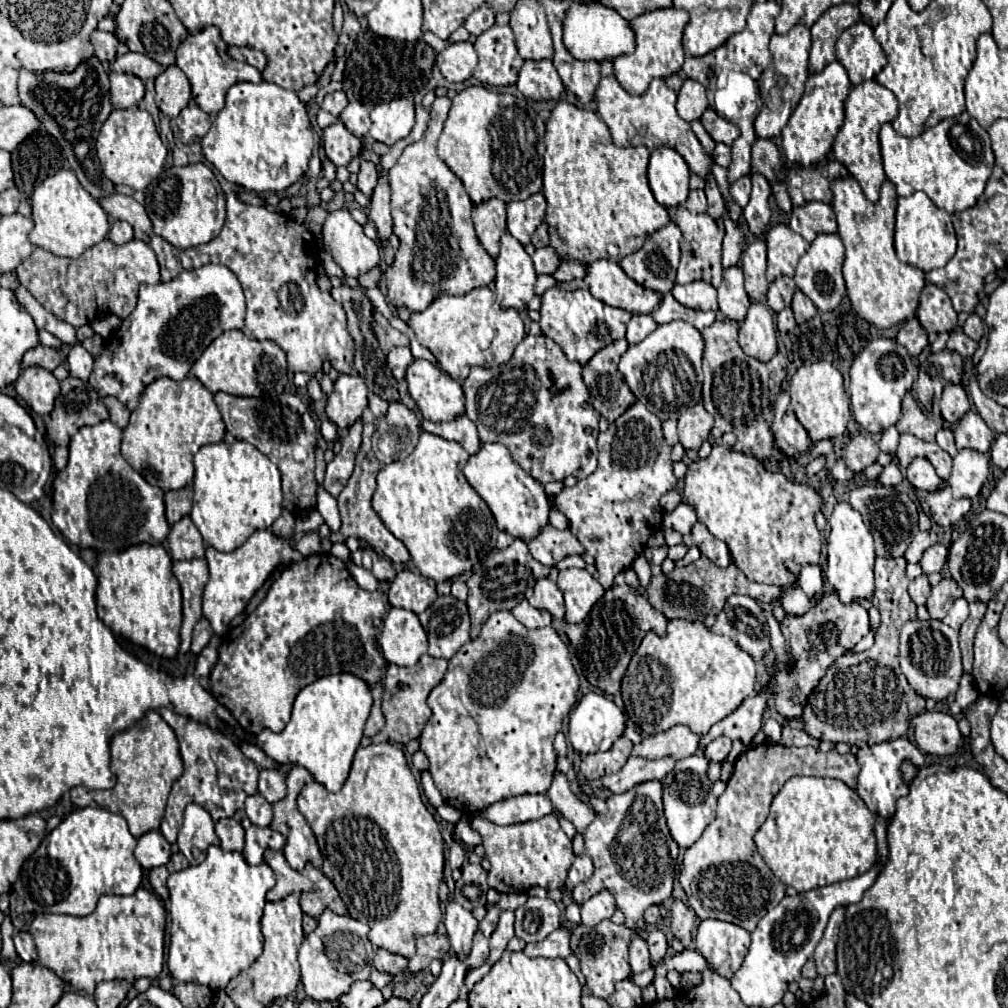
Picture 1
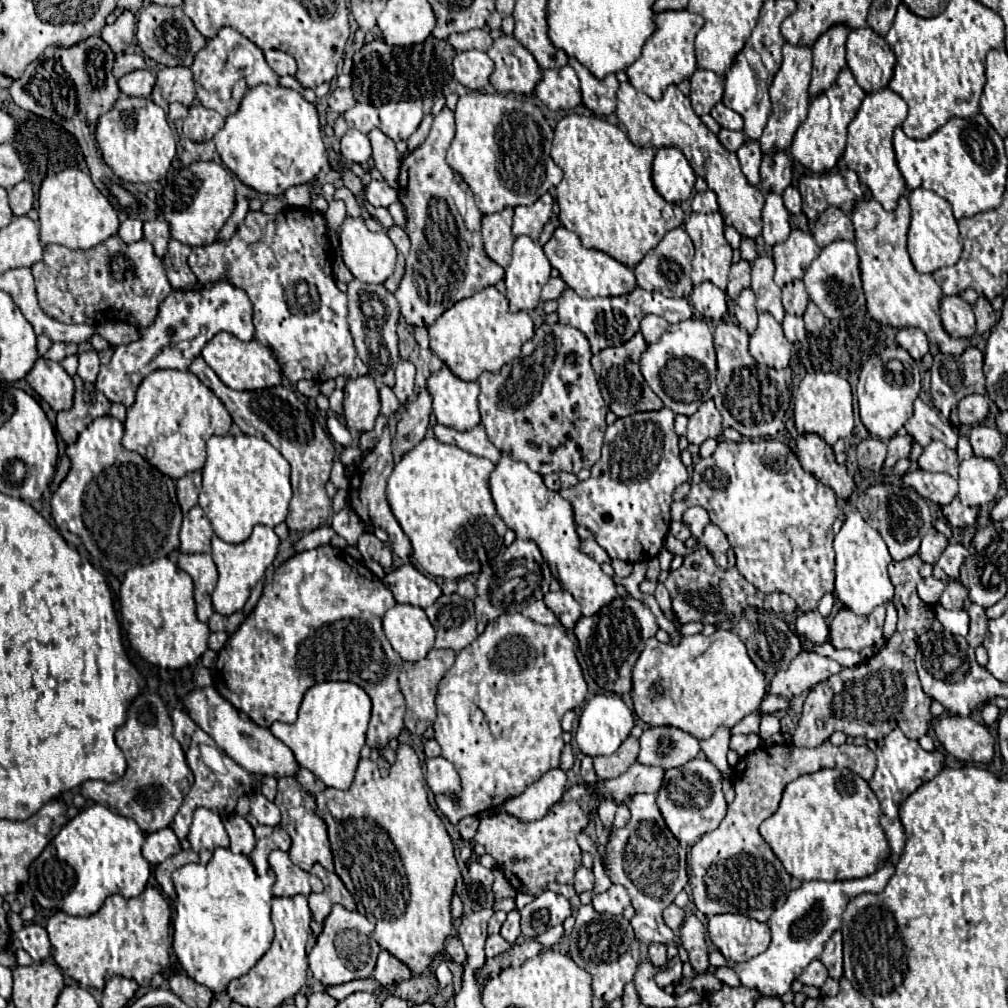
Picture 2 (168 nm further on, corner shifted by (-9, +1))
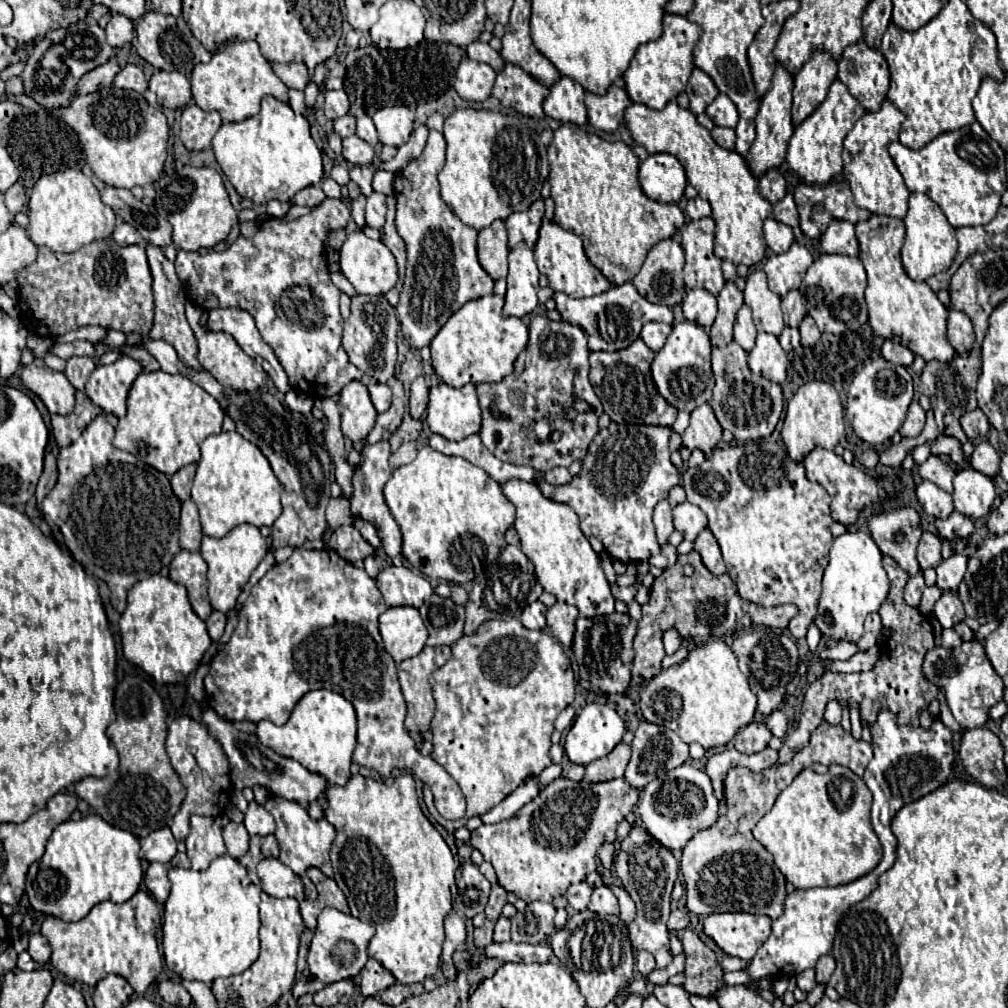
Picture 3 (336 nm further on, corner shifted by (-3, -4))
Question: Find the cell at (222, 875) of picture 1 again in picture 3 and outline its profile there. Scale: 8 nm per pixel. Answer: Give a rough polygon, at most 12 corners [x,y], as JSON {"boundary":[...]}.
{"boundary":[[232,857],[170,869],[162,947],[212,985],[260,953],[260,889]]}

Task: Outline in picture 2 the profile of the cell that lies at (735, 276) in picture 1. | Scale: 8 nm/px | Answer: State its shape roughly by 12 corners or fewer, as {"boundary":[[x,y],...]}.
{"boundary":[[742,290],[736,300],[734,316],[738,326],[754,334],[758,314],[754,292]]}

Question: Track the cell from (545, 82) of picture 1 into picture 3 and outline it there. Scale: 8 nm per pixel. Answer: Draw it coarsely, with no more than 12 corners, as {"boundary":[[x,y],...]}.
{"boundary":[[562,77],[546,95],[544,113],[586,123],[584,87]]}

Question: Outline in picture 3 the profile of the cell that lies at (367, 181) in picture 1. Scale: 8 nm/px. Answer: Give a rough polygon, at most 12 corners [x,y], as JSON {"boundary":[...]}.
{"boundary":[[372,191],[366,203],[366,225],[382,229],[386,195]]}

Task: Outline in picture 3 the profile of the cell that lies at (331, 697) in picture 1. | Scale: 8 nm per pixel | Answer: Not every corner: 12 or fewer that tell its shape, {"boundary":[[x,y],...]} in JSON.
{"boundary":[[334,691],[306,693],[282,727],[256,735],[328,785],[352,775],[356,711]]}

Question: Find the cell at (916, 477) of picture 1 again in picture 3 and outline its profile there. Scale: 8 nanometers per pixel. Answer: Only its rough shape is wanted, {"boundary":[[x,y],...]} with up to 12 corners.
{"boundary":[[932,481],[916,485],[928,515],[946,519],[954,511],[952,495]]}

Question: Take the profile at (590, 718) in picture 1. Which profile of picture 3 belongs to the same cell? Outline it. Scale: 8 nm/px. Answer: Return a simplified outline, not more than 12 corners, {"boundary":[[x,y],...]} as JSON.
{"boundary":[[590,703],[568,731],[572,763],[606,757],[626,733],[614,707]]}

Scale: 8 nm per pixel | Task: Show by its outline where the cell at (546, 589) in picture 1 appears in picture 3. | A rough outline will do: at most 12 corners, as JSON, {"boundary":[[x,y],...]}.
{"boundary":[[554,603],[546,613],[552,635],[572,645],[578,609]]}

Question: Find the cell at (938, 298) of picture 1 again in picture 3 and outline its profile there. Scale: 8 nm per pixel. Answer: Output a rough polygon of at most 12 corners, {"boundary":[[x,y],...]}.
{"boundary":[[948,309],[948,343],[966,353],[976,337],[972,321]]}

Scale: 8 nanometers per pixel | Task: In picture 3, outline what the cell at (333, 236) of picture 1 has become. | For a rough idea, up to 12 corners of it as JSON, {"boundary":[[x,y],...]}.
{"boundary":[[360,229],[340,249],[356,293],[382,295],[398,281],[396,259]]}

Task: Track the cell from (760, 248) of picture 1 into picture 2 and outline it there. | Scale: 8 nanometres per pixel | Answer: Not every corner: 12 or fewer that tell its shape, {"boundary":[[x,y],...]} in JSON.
{"boundary":[[770,256],[752,262],[756,310],[782,322],[780,288],[772,280]]}

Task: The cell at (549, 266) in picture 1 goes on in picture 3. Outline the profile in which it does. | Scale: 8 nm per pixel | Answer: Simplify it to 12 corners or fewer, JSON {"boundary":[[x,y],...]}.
{"boundary":[[554,223],[534,247],[554,291],[594,297],[612,283],[582,239]]}

